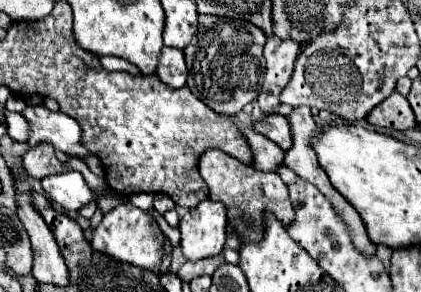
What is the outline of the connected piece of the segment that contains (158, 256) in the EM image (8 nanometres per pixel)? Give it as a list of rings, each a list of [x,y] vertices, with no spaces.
[[[120,203],[112,211],[108,211],[102,223],[96,227],[92,237],[92,247],[100,253],[106,253],[118,261],[132,263],[136,267],[154,271],[156,275],[168,273],[172,259],[172,245],[166,235],[160,231],[158,223],[150,217],[150,213],[134,207],[132,203]]]

